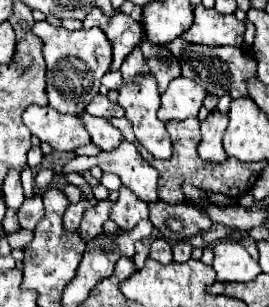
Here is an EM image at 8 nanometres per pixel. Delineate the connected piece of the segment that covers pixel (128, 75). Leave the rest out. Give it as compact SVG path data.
M134 48L122 62L120 66L120 72L122 72L122 80L124 82L130 82L136 78L136 74L148 74L148 64L146 60L142 58L142 52L140 48Z

